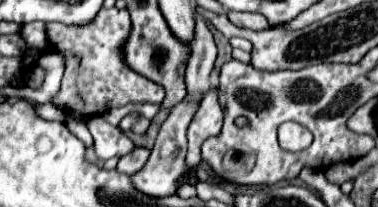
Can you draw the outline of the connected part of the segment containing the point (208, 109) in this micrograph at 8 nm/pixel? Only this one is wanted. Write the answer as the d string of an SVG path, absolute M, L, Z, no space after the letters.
M211 88L199 102L199 108L187 129L188 151L185 158L187 164L197 166L201 162L201 144L207 138L217 136L221 132L221 126L223 126L223 108L219 106L217 88Z

